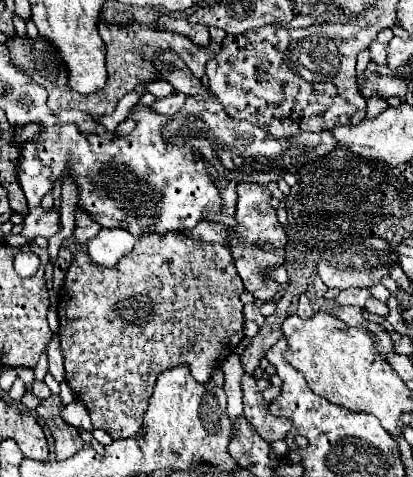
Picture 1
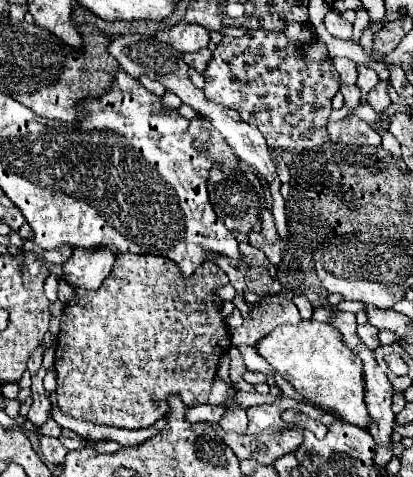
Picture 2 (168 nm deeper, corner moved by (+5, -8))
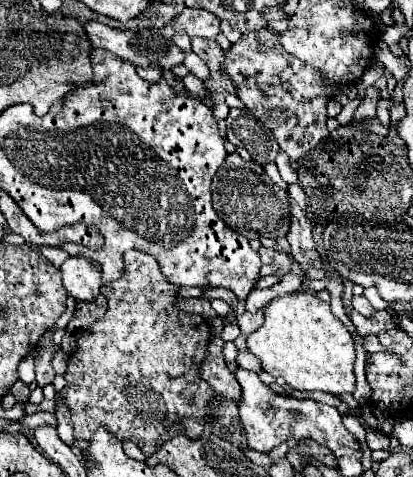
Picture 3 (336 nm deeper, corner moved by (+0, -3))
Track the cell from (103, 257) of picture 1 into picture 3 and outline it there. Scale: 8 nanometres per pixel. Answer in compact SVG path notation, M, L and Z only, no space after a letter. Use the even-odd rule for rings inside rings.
M83 255L69 257L61 265L61 275L63 275L63 287L77 301L95 299L99 295L99 287L103 285L101 267L97 267L93 261L85 259Z

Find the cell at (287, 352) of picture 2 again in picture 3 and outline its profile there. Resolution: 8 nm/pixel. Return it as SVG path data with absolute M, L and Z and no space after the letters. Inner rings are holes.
M297 291L275 297L265 307L263 325L247 337L249 351L261 359L263 369L283 377L299 391L325 391L333 395L355 391L355 345L349 329L333 315L329 303L313 297L311 291Z

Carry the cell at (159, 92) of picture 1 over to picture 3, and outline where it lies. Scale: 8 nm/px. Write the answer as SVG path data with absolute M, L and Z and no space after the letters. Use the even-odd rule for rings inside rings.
M151 67L151 69L137 69L137 75L149 83L159 83L159 79L163 77L163 71L159 67Z

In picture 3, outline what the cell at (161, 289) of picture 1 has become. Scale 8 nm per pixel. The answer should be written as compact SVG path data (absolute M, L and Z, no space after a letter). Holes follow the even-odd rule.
M127 251L123 261L123 277L101 287L101 293L107 297L107 313L79 337L75 351L69 355L67 373L63 375L67 385L59 395L71 411L75 439L91 439L99 427L107 427L107 431L119 439L129 439L137 443L145 455L151 455L161 445L159 439L165 441L169 427L177 421L185 425L185 433L191 439L197 439L203 431L207 403L215 395L213 387L201 379L201 365L207 357L213 329L203 315L191 315L177 307L177 301L183 301L179 287L167 281L153 255Z

